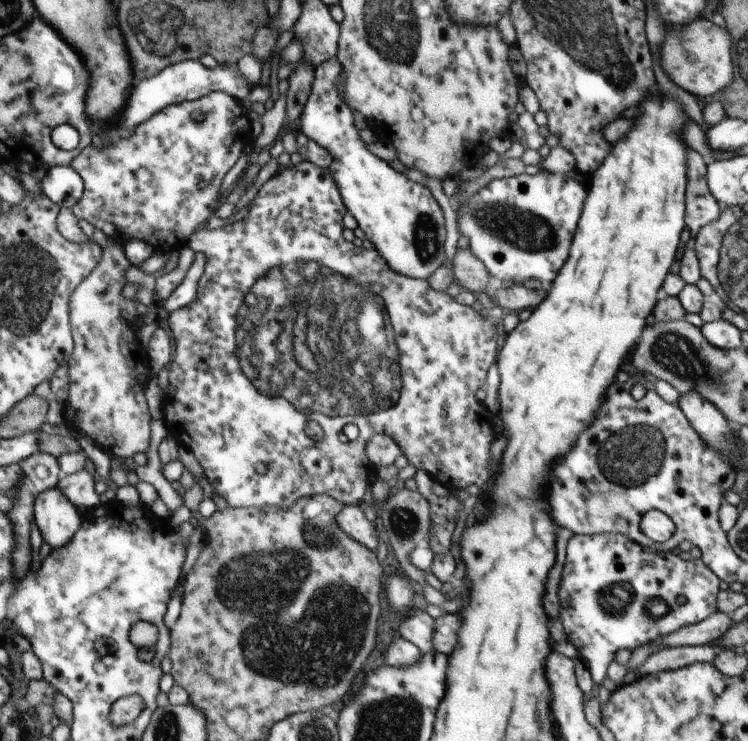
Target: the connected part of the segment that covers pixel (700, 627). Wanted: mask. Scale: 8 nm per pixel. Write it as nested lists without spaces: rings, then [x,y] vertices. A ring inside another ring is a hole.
[[[716,611],[698,624],[683,626],[672,632],[670,636],[664,636],[662,640],[651,642],[652,646],[678,647],[684,645],[704,645],[716,642],[720,636],[724,636],[732,625],[732,615]]]

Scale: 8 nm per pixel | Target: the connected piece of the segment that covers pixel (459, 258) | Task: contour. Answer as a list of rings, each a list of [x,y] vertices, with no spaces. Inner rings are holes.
[[[468,247],[464,250],[457,249],[452,262],[453,264],[450,267],[453,276],[462,288],[468,289],[475,295],[487,290],[490,279],[489,272],[476,256],[472,256]]]

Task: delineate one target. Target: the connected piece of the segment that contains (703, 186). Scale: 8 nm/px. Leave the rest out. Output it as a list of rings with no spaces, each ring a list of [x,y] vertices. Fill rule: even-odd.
[[[696,150],[688,154],[688,190],[686,190],[686,227],[695,235],[701,226],[720,216],[721,205],[712,196],[706,182],[708,163]]]

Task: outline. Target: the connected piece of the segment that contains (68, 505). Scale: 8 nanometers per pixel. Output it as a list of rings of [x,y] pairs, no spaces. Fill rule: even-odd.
[[[58,486],[40,492],[36,499],[36,526],[42,534],[43,542],[50,544],[53,550],[66,547],[79,530],[80,518],[76,506],[60,492]]]

